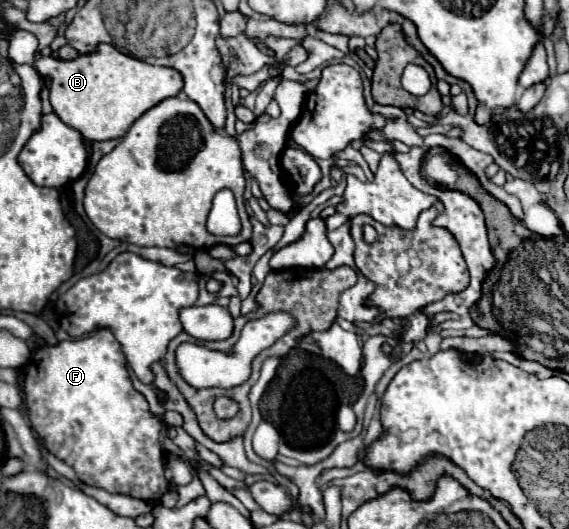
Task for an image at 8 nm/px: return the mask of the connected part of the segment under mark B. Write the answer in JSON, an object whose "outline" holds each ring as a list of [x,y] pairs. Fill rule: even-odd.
{"outline":[[[102,44],[98,52],[68,62],[50,56],[36,58],[34,68],[50,80],[50,102],[60,120],[90,142],[122,138],[146,110],[176,96],[184,84],[176,70],[146,64],[110,44]]]}

